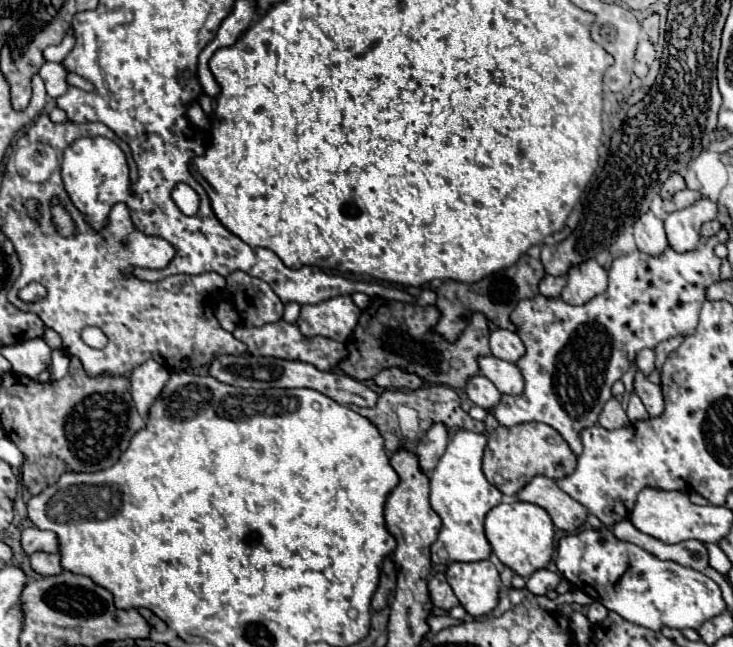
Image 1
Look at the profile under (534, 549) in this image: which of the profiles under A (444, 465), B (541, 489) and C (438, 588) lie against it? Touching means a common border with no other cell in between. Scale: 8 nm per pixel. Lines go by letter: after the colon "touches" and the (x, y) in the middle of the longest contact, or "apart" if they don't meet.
A: touches (484, 526)
B: touches (539, 507)
C: apart

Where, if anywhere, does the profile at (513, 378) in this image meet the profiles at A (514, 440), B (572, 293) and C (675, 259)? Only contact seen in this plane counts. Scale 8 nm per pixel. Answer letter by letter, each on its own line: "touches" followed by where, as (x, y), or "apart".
A: apart
B: apart
C: touches (523, 381)

